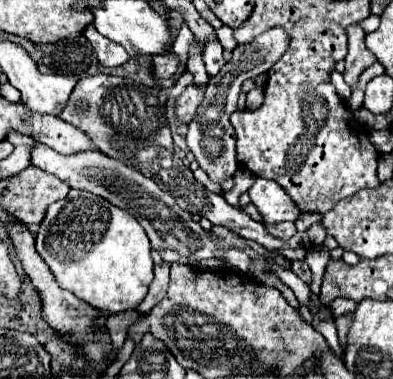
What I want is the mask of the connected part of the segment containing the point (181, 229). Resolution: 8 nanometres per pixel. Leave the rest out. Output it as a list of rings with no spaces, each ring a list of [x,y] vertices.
[[[37,144],[31,152],[31,164],[61,178],[71,188],[87,190],[97,196],[103,196],[111,204],[133,214],[139,220],[139,224],[143,226],[143,230],[147,232],[151,246],[161,254],[161,260],[165,260],[169,264],[173,264],[173,262],[195,264],[205,258],[223,256],[227,260],[227,268],[241,272],[241,274],[249,274],[251,258],[245,250],[235,248],[235,246],[225,248],[211,230],[203,230],[201,224],[191,220],[191,216],[187,212],[179,210],[177,202],[173,202],[173,198],[167,192],[163,192],[151,178],[145,178],[137,170],[127,168],[123,162],[109,158],[103,152],[83,152],[83,154],[63,156],[45,144]]]

